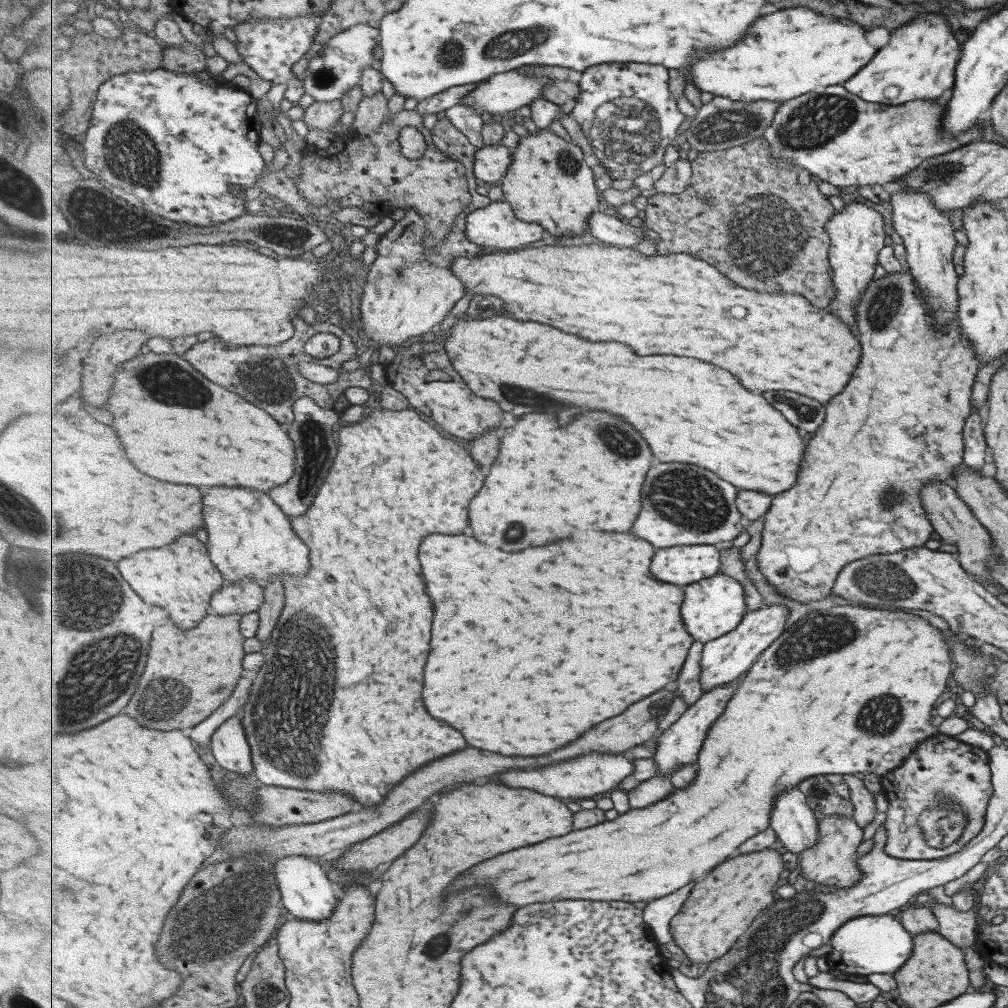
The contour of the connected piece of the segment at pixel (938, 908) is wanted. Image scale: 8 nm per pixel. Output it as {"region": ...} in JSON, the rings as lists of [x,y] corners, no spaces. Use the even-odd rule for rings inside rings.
{"region":[[[976,891],[976,893],[978,901],[973,900],[973,906],[966,912],[959,912],[943,904],[935,904],[931,909],[932,914],[937,919],[937,933],[954,948],[961,951],[974,944],[976,929],[975,910],[980,907],[976,907],[974,904],[980,904],[980,894],[982,891]]]}

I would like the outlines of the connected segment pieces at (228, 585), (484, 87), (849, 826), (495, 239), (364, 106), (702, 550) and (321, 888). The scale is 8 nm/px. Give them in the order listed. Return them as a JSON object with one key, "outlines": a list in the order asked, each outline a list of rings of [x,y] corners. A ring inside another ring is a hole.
{"outlines":[[[[253,578],[241,582],[226,581],[221,590],[213,594],[211,608],[217,614],[247,615],[258,612],[265,602],[264,588]]],[[[513,69],[507,72],[497,73],[490,79],[481,81],[473,91],[469,91],[460,104],[465,104],[469,108],[474,108],[479,116],[483,116],[485,112],[494,117],[506,117],[511,119],[515,110],[519,110],[521,106],[531,107],[531,104],[539,98],[544,98],[543,92],[545,88],[551,84],[551,78],[547,78],[541,72],[521,72],[521,70]]],[[[841,814],[823,815],[817,820],[817,842],[805,850],[800,857],[800,869],[804,878],[809,883],[816,883],[835,888],[851,888],[857,885],[862,878],[858,868],[857,846],[863,840],[863,832],[852,818],[843,818]]],[[[505,200],[479,208],[467,218],[469,240],[487,249],[503,248],[508,251],[526,247],[541,240],[545,231],[537,222],[517,218],[513,206]]],[[[382,92],[375,94],[373,98],[364,96],[354,115],[352,132],[357,132],[359,135],[365,134],[365,136],[375,134],[385,122],[385,116],[389,110],[387,104],[389,102]]],[[[712,544],[661,548],[653,560],[653,574],[677,586],[689,586],[721,572],[720,546]]],[[[289,856],[277,860],[277,881],[281,890],[285,908],[289,910],[290,917],[301,920],[327,920],[335,914],[335,908],[339,906],[337,892],[333,888],[333,882],[329,880],[323,866],[318,860],[309,856]]]]}

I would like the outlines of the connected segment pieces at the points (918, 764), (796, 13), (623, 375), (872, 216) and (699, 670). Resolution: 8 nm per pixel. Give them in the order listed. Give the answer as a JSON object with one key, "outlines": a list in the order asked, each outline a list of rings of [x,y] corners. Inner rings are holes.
{"outlines":[[[[938,732],[917,745],[897,768],[881,775],[880,788],[887,801],[882,851],[901,860],[935,860],[957,852],[969,842],[982,829],[987,802],[993,792],[988,759],[987,752],[979,747]],[[945,798],[963,810],[967,823],[955,842],[945,848],[931,847],[925,843],[923,830],[917,822],[925,808],[939,808]]],[[[793,8],[793,10],[781,10],[771,16],[765,16],[757,20],[741,38],[737,44],[729,48],[705,52],[697,64],[683,65],[679,68],[685,77],[685,81],[691,80],[701,88],[701,92],[710,92],[712,95],[725,96],[731,100],[743,100],[743,102],[757,102],[757,100],[771,100],[771,102],[787,102],[798,96],[809,94],[817,87],[832,87],[842,85],[851,79],[857,71],[861,70],[869,60],[873,59],[875,49],[865,41],[865,28],[861,22],[849,22],[849,20],[827,20],[821,14],[811,12],[809,8]]],[[[495,316],[489,320],[459,320],[443,341],[455,370],[480,398],[495,400],[515,416],[531,412],[553,412],[561,424],[581,420],[587,410],[605,410],[633,424],[653,448],[661,462],[699,464],[717,472],[739,489],[780,495],[797,482],[801,458],[808,444],[783,413],[777,412],[763,396],[749,392],[739,380],[713,364],[681,356],[637,356],[625,344],[587,342],[575,334],[539,322]]],[[[851,201],[843,204],[841,212],[835,210],[835,214],[824,228],[829,236],[828,262],[832,266],[833,288],[835,288],[835,295],[829,303],[829,314],[841,318],[841,322],[849,326],[849,330],[856,338],[859,333],[855,329],[855,302],[859,300],[865,286],[873,278],[877,254],[884,246],[883,226],[885,226],[883,218],[877,211],[859,201]]],[[[695,641],[689,652],[689,657],[684,664],[683,670],[680,672],[677,689],[688,707],[699,701],[704,695],[703,685],[701,685],[701,674],[703,674],[703,650],[705,644],[701,641]]]]}

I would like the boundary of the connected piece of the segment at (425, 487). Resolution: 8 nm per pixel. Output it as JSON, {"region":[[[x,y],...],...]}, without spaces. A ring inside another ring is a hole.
{"region":[[[373,410],[361,422],[352,423],[339,431],[339,454],[333,470],[329,472],[321,492],[311,508],[301,518],[293,520],[293,530],[311,546],[313,552],[313,568],[305,580],[293,578],[293,574],[285,574],[282,578],[286,592],[286,604],[276,630],[268,642],[264,653],[264,664],[258,672],[251,689],[249,702],[245,704],[245,716],[242,716],[245,732],[252,750],[254,775],[265,785],[311,792],[339,792],[355,798],[362,808],[373,808],[385,802],[389,792],[399,786],[409,774],[419,768],[431,764],[437,758],[445,758],[459,750],[465,750],[469,744],[463,734],[451,728],[441,720],[433,720],[423,704],[423,682],[425,682],[425,664],[431,650],[431,626],[433,626],[433,600],[427,594],[421,562],[419,562],[419,546],[425,536],[431,534],[463,534],[469,526],[469,504],[477,496],[477,492],[485,484],[485,474],[475,464],[471,450],[465,450],[459,442],[451,440],[435,424],[421,420],[415,410],[394,412],[393,410]]]}

